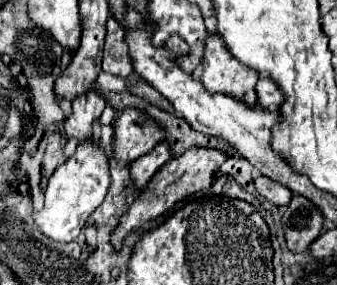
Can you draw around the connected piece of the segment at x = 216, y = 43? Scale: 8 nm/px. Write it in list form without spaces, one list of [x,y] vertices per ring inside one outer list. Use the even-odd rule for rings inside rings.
[[[209,36],[203,56],[203,76],[201,82],[211,94],[237,96],[239,102],[249,106],[257,104],[255,82],[259,74],[253,68],[247,68],[227,52],[221,38]]]

